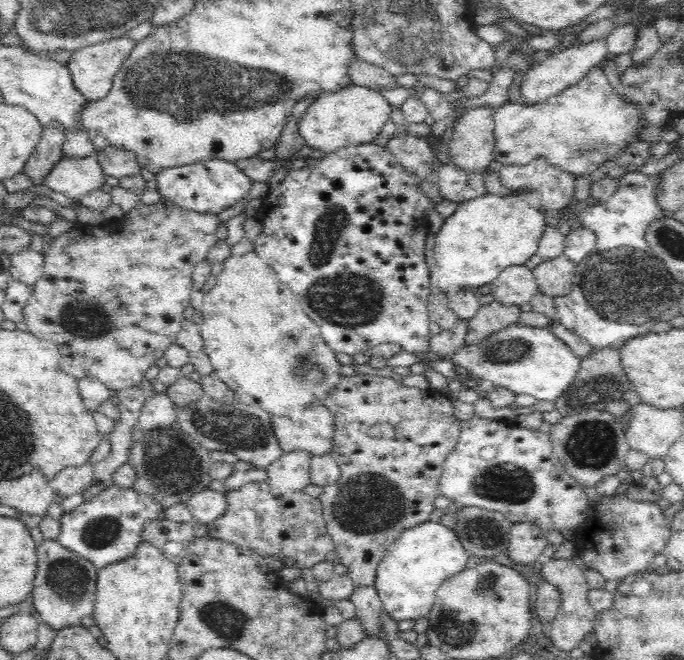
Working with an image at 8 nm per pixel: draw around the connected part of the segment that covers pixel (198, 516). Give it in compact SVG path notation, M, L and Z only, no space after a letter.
M206 488L188 500L187 508L193 516L193 523L208 525L226 512L228 501L226 492Z

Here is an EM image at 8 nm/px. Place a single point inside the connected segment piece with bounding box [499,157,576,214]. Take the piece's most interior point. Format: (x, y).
(556, 188)

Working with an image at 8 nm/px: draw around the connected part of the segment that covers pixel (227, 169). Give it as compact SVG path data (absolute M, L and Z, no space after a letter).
M221 158L204 159L200 162L174 166L156 175L157 190L164 202L172 202L186 210L202 214L220 214L240 200L249 196L253 181L244 174L235 162Z

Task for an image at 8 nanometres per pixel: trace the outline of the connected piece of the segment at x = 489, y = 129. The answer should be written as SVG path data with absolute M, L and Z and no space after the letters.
M492 106L467 109L456 122L448 141L449 164L470 175L483 173L494 160L494 111Z

